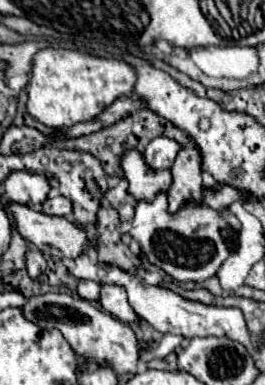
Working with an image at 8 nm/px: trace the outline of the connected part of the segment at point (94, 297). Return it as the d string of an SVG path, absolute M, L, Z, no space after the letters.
M81 279L79 287L77 287L79 297L83 297L87 301L99 301L99 291L101 291L101 283L89 281L89 279Z

